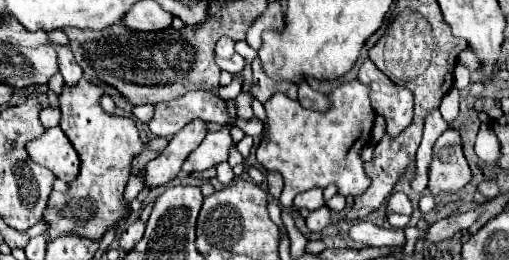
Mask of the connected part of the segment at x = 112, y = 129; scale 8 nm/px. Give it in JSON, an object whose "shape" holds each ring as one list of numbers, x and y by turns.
{"shape":[[82,77,76,85,62,85,58,95,60,99,60,129,70,139,72,147,80,157,80,173,68,183,68,193,52,191,48,197,48,209,44,211,42,221,50,227,46,233,46,241,54,241,64,233,76,233,78,237,88,237,92,241,100,241,106,231,120,225,130,217,130,205,124,201,124,187,130,177,132,157,138,155,144,147,162,151,168,139,152,139,150,143,142,143,138,129,132,119,108,115,98,99,104,89,86,77]]}

